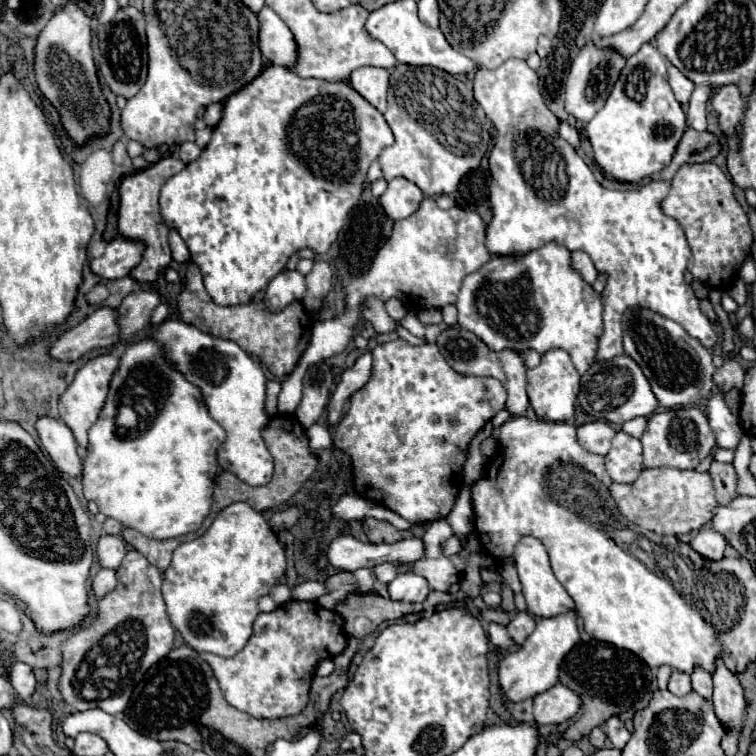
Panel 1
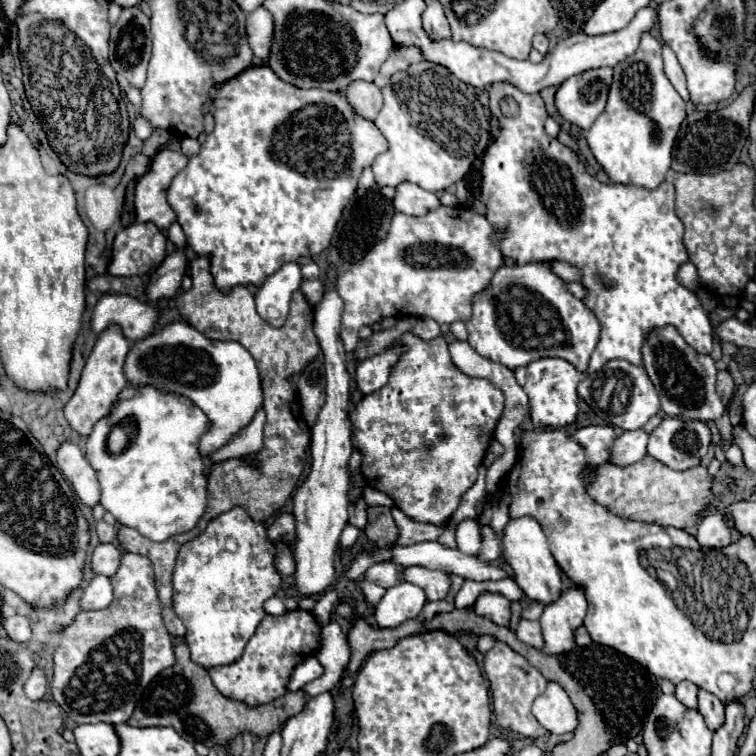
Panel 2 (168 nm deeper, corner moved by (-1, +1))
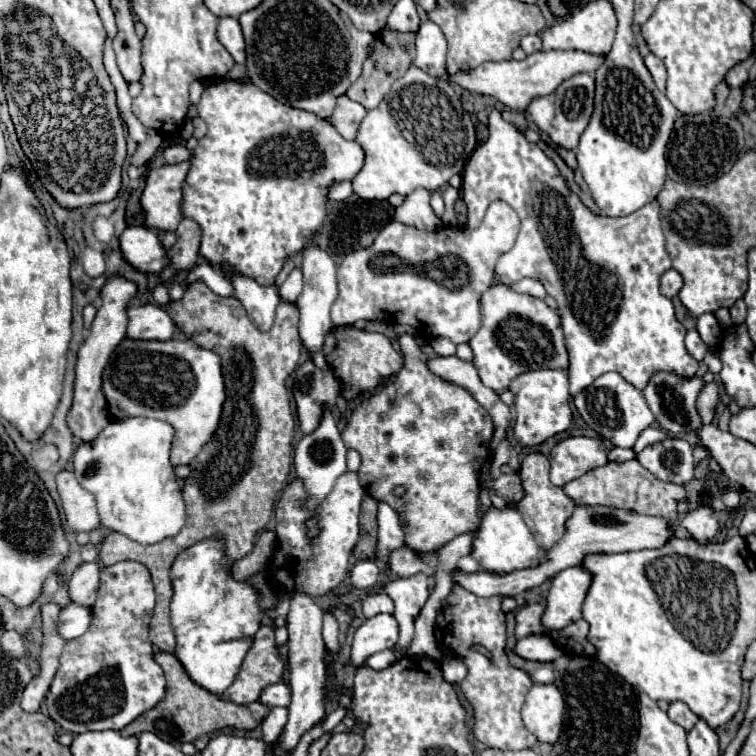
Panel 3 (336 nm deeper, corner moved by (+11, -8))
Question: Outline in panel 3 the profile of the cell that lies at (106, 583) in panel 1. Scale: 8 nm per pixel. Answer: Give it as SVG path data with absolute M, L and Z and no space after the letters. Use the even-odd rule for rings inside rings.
M70 602L68 606L64 606L60 610L60 618L58 618L58 632L62 638L70 640L76 636L82 636L88 626L92 622L92 608Z

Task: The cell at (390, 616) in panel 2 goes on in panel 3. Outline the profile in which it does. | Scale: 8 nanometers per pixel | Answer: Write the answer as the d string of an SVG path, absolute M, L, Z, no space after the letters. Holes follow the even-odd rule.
M376 614L366 618L362 626L354 632L352 642L352 664L362 666L368 656L382 652L386 648L394 648L398 642L398 622L394 614Z

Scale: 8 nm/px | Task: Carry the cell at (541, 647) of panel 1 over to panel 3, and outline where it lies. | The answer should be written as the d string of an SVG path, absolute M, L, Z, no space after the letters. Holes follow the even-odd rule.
M580 566L566 568L554 576L546 600L546 610L542 614L544 632L562 630L582 618L582 602L588 584L590 576Z

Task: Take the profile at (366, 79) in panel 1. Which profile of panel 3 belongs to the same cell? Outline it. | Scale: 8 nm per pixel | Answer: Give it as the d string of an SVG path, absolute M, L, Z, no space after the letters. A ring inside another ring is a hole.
M340 96L330 122L346 140L354 140L364 116L366 116L366 108L360 102L350 100L348 96Z

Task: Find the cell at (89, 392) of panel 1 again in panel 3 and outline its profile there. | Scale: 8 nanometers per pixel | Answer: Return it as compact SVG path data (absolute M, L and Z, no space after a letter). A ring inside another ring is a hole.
M112 276L102 288L102 294L100 294L102 306L98 308L98 314L92 322L90 336L84 340L84 344L78 350L74 400L72 400L72 408L66 416L66 422L68 422L70 432L84 442L94 440L98 436L98 432L110 422L108 420L108 402L106 402L106 396L102 390L102 374L104 374L104 368L106 368L112 352L126 336L126 324L128 324L126 308L128 308L134 294L136 294L136 284L132 284L120 276Z

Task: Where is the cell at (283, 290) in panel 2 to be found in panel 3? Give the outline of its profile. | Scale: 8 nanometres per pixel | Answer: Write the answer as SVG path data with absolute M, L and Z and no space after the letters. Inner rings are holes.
M226 276L226 278L234 286L234 298L242 302L242 306L248 312L248 318L256 324L258 330L268 332L274 324L276 306L282 302L278 288L274 284L260 286L246 276Z

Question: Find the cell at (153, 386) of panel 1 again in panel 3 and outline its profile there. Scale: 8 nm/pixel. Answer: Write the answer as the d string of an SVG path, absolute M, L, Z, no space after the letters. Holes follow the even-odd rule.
M130 416L110 422L92 442L82 442L72 458L80 486L94 494L100 524L138 544L176 536L186 522L182 488L170 462L174 428L156 418Z

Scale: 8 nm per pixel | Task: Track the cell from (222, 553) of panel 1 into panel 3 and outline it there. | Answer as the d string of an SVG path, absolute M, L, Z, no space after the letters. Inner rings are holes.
M206 538L180 552L170 568L174 590L170 622L178 640L174 656L192 680L212 694L220 694L232 684L260 626L260 592L248 580L240 582L230 576L224 548L222 538Z

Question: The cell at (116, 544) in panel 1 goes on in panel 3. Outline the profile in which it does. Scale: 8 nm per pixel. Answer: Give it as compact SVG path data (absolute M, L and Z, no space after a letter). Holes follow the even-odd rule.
M84 562L76 568L74 576L70 578L70 598L78 604L92 606L100 586L100 564L98 562Z

